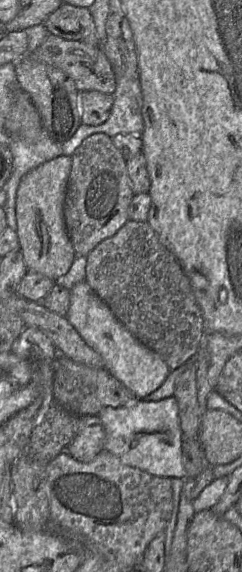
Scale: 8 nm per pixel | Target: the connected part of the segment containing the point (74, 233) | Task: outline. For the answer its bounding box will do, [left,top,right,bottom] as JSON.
[64,133,135,256]

